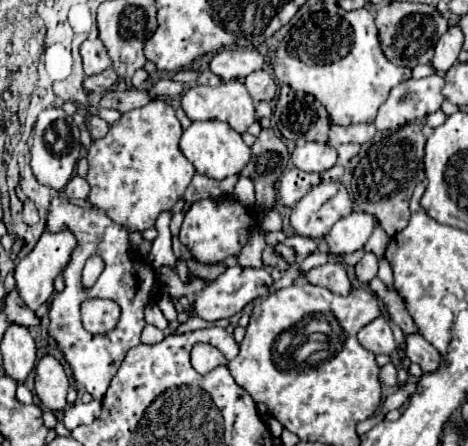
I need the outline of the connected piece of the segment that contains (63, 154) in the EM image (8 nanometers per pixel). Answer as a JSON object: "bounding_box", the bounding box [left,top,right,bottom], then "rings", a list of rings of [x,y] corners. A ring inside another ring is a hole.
{"bounding_box":[30,108,80,190],"rings":[[[46,108],[34,126],[34,136],[32,136],[32,146],[30,146],[30,168],[36,176],[36,180],[42,186],[48,186],[52,190],[62,190],[66,182],[72,178],[72,172],[76,168],[76,162],[80,158],[80,130],[74,124],[72,116],[66,114],[62,108]]]}

